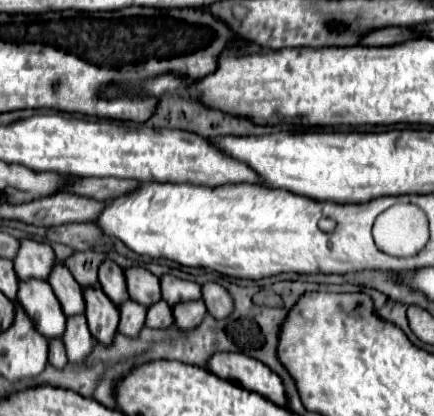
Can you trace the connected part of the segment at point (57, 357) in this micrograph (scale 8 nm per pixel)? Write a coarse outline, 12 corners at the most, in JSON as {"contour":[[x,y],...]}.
{"contour":[[49,342],[49,364],[57,370],[67,366],[63,342]]}

